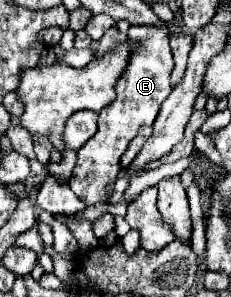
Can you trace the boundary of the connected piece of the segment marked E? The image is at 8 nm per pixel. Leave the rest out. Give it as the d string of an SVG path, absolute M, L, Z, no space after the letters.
M129 27L127 39L129 43L137 43L137 47L133 49L133 55L129 55L129 63L121 73L121 79L117 79L117 97L99 111L99 129L79 149L77 167L69 179L69 187L87 207L107 201L107 187L117 181L121 171L121 155L143 125L153 125L161 103L171 93L169 73L173 69L173 57L167 33L157 27Z

